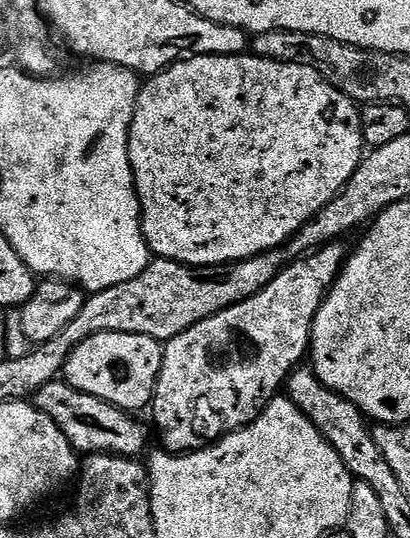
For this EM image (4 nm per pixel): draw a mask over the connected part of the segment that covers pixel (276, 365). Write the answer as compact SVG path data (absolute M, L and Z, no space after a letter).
M341 242L329 243L327 247L321 247L318 251L313 251L311 255L287 263L285 269L260 293L256 293L252 297L248 297L244 301L240 301L236 305L232 305L228 309L208 317L204 321L200 321L196 325L192 325L192 329L180 333L175 339L171 339L165 344L162 352L162 368L158 374L158 384L154 390L154 398L152 400L152 412L154 411L155 423L153 423L153 426L156 431L156 426L158 426L158 431L162 434L161 446L165 450L171 453L201 451L202 448L210 446L211 443L217 443L223 435L231 431L237 431L239 427L249 427L261 415L267 403L279 394L280 388L290 378L291 371L295 370L307 358L310 349L310 334L312 333L312 325L316 321L316 313L326 299L330 286L338 279L342 264L348 258L347 248L344 249L342 246Z

